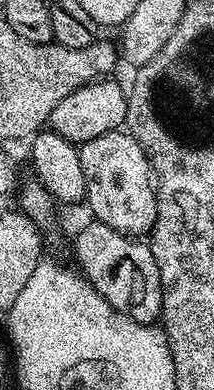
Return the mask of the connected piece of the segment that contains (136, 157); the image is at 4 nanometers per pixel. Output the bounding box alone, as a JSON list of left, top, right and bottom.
[78,129,158,237]

